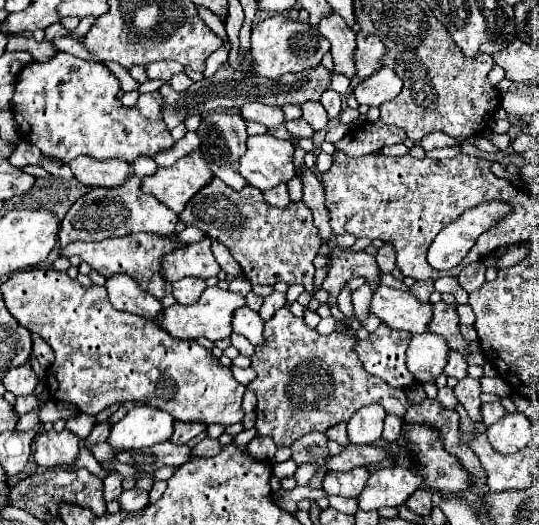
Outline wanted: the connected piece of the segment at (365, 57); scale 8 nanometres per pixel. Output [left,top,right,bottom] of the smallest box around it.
[354,31,384,79]

